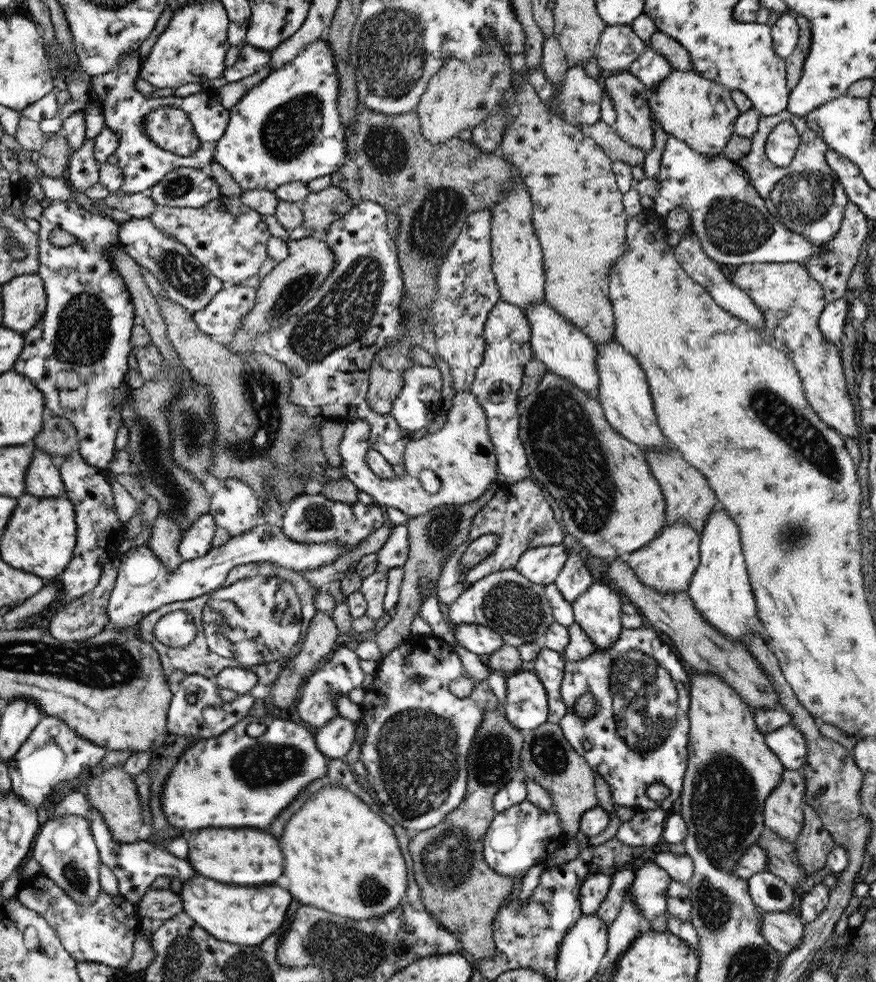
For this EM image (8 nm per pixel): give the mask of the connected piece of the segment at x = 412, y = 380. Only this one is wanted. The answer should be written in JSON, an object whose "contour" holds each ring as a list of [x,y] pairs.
{"contour":[[[412,365],[404,371],[404,385],[398,396],[394,399],[390,415],[401,428],[410,434],[419,431],[429,424],[442,412],[442,374],[437,367]]]}

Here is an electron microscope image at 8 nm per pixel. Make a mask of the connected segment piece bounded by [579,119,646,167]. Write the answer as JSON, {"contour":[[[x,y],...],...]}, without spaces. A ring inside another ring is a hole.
{"contour":[[[602,119],[590,126],[580,124],[579,128],[586,136],[595,140],[598,146],[602,147],[610,160],[620,160],[630,167],[643,166],[646,152],[642,148],[634,148],[628,142],[624,142],[614,127],[608,126],[602,122]]]}

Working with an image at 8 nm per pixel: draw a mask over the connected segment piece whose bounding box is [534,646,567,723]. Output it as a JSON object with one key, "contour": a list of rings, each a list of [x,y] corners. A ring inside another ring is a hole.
{"contour":[[[541,646],[540,653],[534,660],[534,673],[539,676],[548,694],[548,722],[558,723],[567,711],[561,697],[565,661],[563,653],[546,646]]]}

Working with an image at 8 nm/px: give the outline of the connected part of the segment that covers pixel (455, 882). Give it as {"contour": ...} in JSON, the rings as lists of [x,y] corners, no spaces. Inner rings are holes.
{"contour":[[[498,710],[484,712],[484,720],[474,736],[464,765],[468,773],[466,796],[442,822],[420,831],[409,842],[409,851],[414,858],[414,880],[422,891],[424,910],[440,916],[441,926],[452,932],[460,947],[476,960],[496,955],[493,921],[502,908],[502,902],[508,896],[514,896],[512,888],[517,878],[502,875],[486,865],[483,842],[497,813],[493,805],[494,795],[506,786],[521,766],[523,742],[523,732],[510,724]]]}

